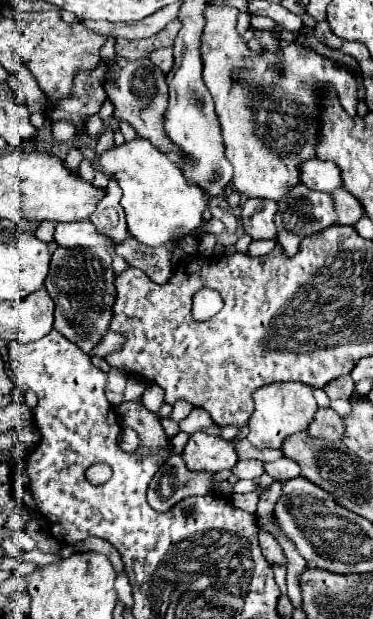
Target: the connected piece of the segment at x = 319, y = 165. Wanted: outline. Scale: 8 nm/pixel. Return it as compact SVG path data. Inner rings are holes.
M306 160L298 166L300 170L300 184L330 194L334 188L342 188L342 180L338 180L338 168L324 160Z

